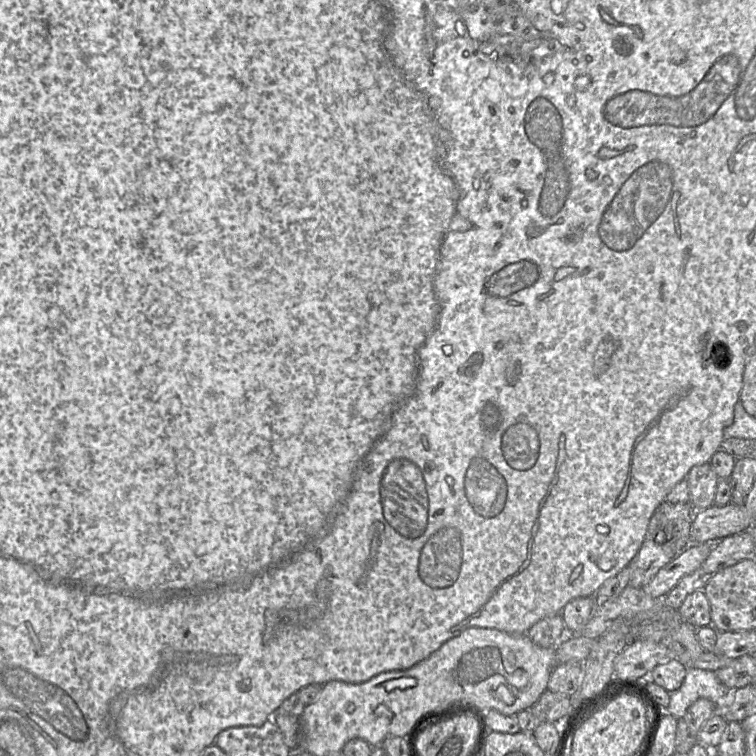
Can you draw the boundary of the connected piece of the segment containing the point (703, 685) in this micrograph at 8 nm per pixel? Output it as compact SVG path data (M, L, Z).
M688 668L686 676L681 686L670 693L670 703L665 709L665 713L669 713L676 719L680 719L686 713L687 709L699 698L710 700L715 708L729 705L733 700L734 691L738 688L729 688L722 684L716 677L714 671L699 668Z

